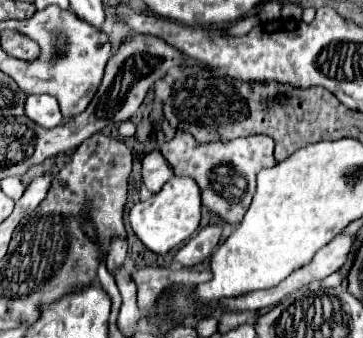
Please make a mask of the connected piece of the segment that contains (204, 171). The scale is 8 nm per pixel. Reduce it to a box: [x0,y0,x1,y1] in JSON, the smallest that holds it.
[159,133,275,225]

